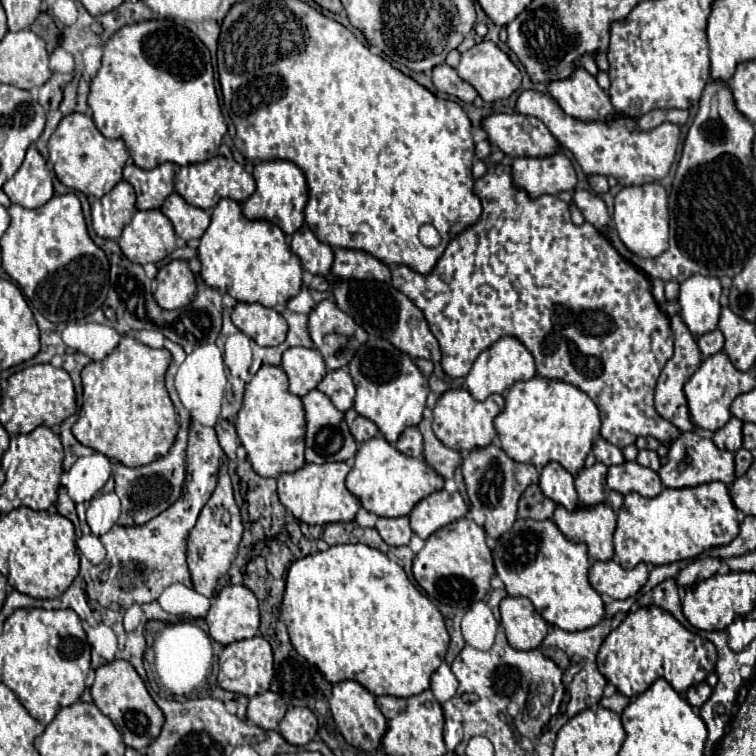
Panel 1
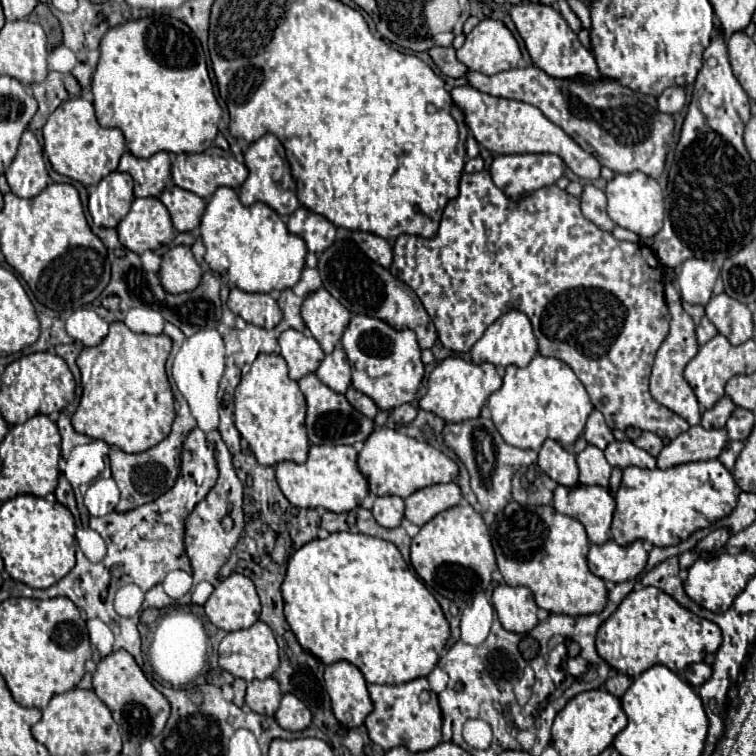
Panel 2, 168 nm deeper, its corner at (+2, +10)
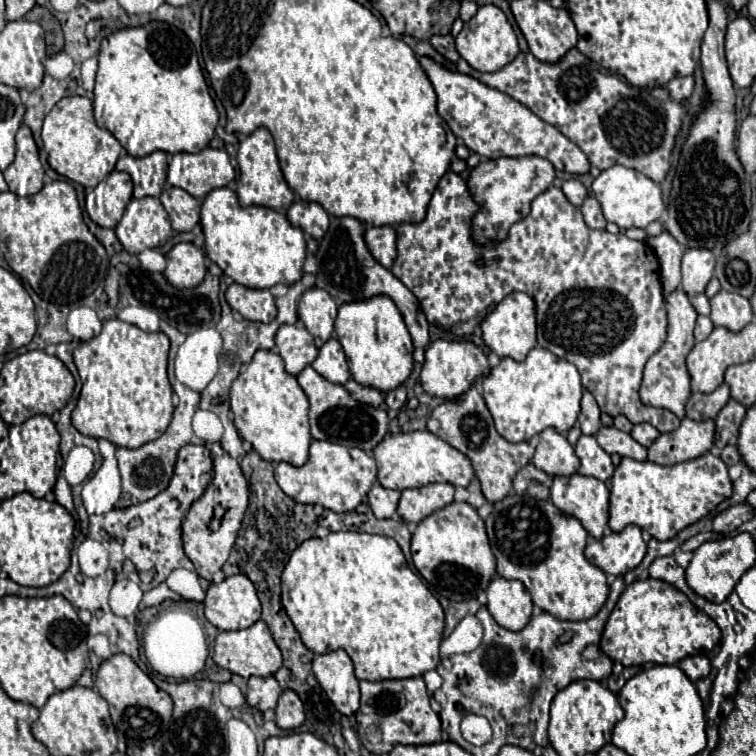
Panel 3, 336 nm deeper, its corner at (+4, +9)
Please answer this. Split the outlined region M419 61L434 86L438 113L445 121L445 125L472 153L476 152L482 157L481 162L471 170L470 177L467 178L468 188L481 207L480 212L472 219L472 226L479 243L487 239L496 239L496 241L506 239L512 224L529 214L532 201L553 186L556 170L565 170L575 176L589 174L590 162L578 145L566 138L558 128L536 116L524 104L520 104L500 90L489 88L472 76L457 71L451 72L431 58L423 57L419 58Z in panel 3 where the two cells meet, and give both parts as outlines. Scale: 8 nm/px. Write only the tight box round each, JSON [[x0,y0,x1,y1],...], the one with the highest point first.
[[419,57,590,176],[468,155,556,243]]

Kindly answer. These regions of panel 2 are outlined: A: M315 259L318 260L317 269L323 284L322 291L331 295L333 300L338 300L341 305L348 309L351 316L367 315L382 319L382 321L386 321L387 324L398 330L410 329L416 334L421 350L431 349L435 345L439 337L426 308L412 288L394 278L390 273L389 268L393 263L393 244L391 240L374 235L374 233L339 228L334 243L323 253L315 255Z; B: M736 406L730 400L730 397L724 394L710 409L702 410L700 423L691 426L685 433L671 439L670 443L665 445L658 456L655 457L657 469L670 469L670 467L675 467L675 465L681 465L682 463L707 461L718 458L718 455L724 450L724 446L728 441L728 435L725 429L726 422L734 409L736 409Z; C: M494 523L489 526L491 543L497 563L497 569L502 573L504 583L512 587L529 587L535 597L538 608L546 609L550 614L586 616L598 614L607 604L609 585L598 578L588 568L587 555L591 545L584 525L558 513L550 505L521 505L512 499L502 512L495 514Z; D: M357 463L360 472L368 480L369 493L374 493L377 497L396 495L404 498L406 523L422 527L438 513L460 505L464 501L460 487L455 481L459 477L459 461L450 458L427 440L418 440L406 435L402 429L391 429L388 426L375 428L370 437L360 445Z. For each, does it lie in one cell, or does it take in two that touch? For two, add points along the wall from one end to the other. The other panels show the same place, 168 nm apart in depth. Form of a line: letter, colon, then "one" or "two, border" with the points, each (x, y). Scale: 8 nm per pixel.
A: two, border (352, 231), (350, 237), (357, 246), (372, 260), (388, 268)
B: two, border (699, 424), (706, 428), (724, 427)
C: one
D: two, border (454, 481), (423, 486), (404, 498)

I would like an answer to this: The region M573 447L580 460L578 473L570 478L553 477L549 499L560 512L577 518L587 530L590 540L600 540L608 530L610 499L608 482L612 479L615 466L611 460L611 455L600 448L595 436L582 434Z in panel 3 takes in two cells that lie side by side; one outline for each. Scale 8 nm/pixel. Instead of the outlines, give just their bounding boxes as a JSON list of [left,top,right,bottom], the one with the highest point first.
[[573,434,615,483],[549,473,610,540]]

